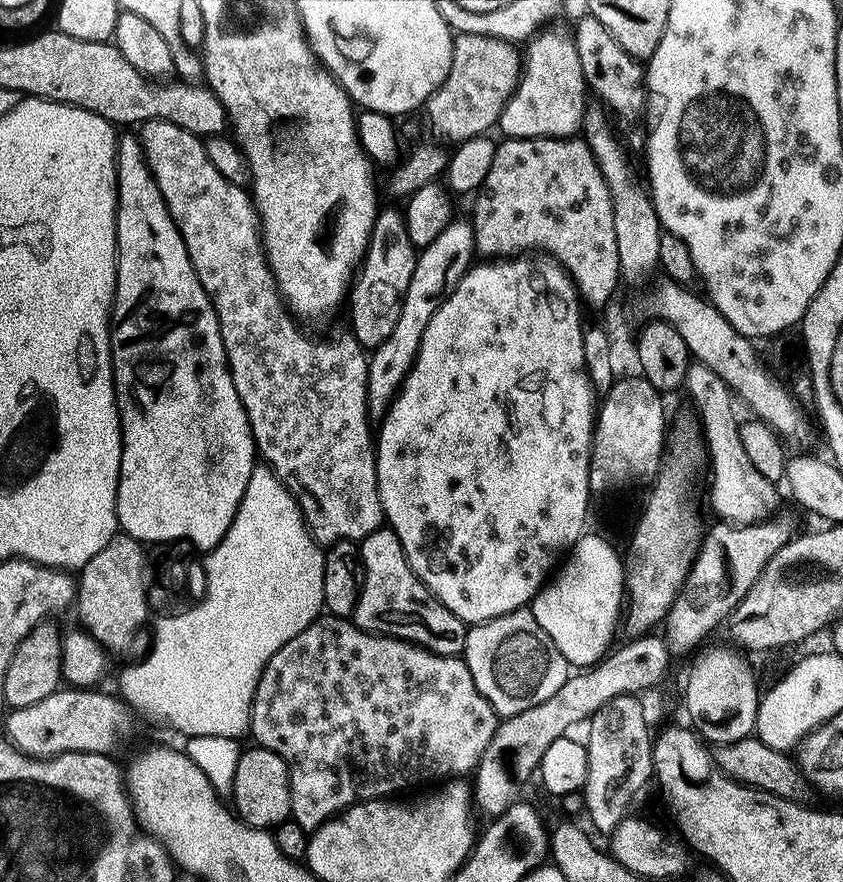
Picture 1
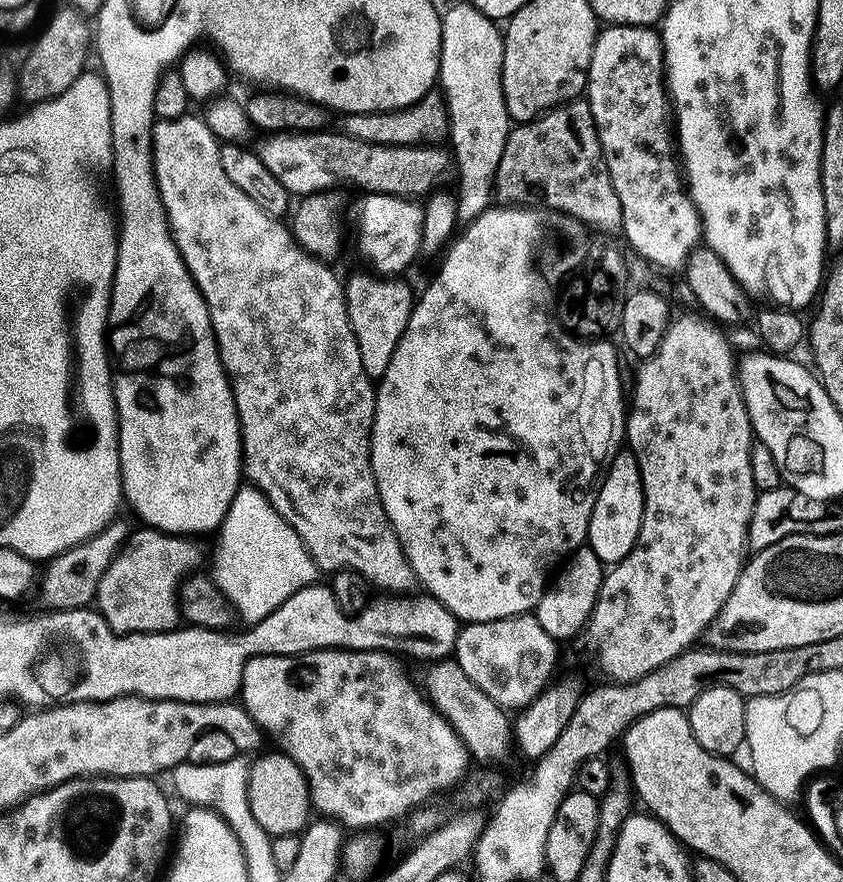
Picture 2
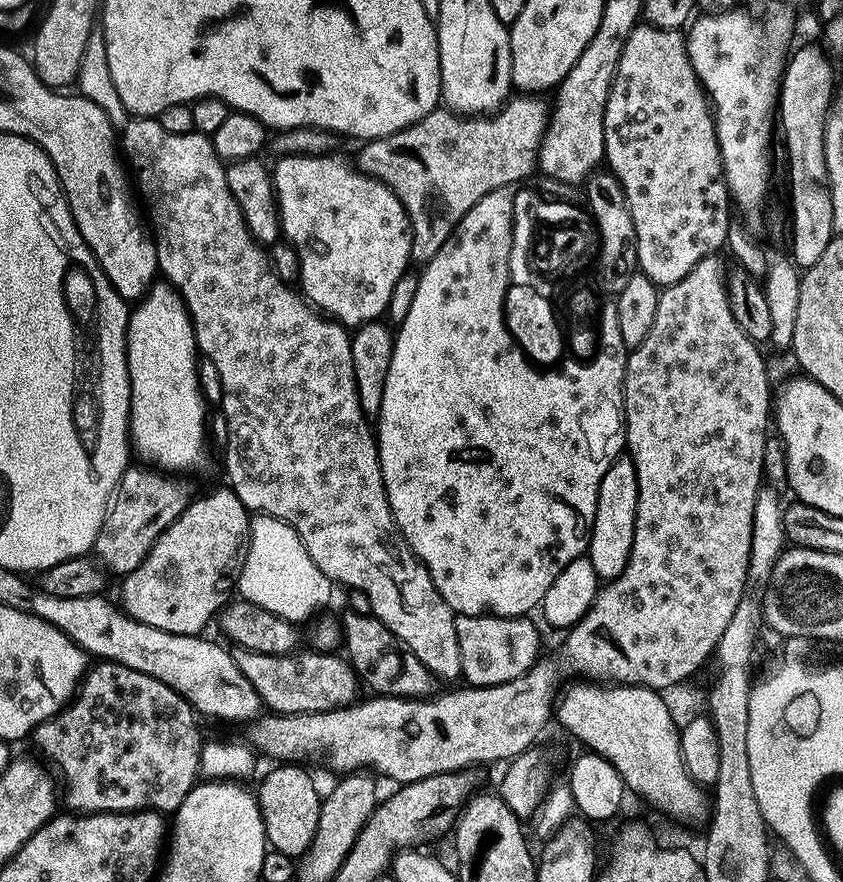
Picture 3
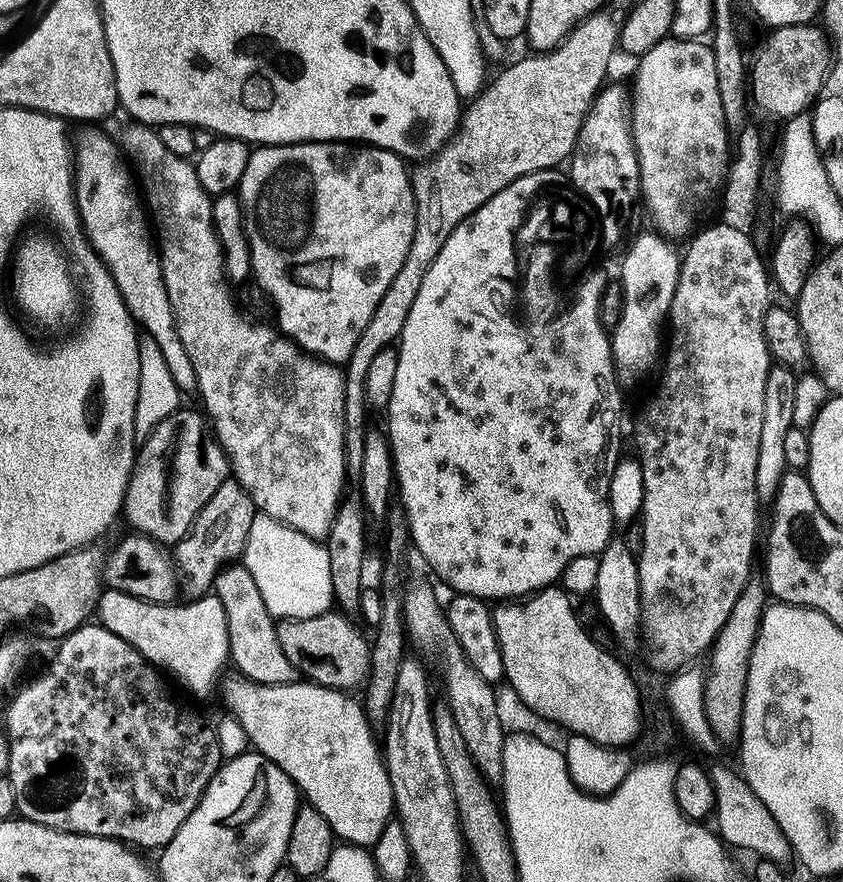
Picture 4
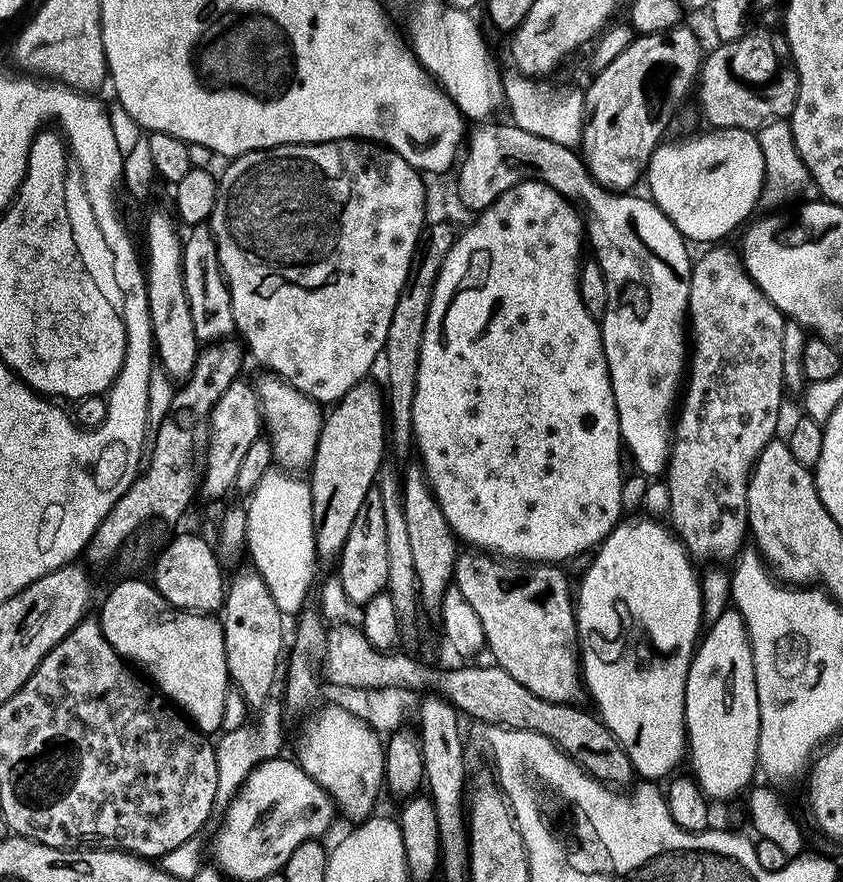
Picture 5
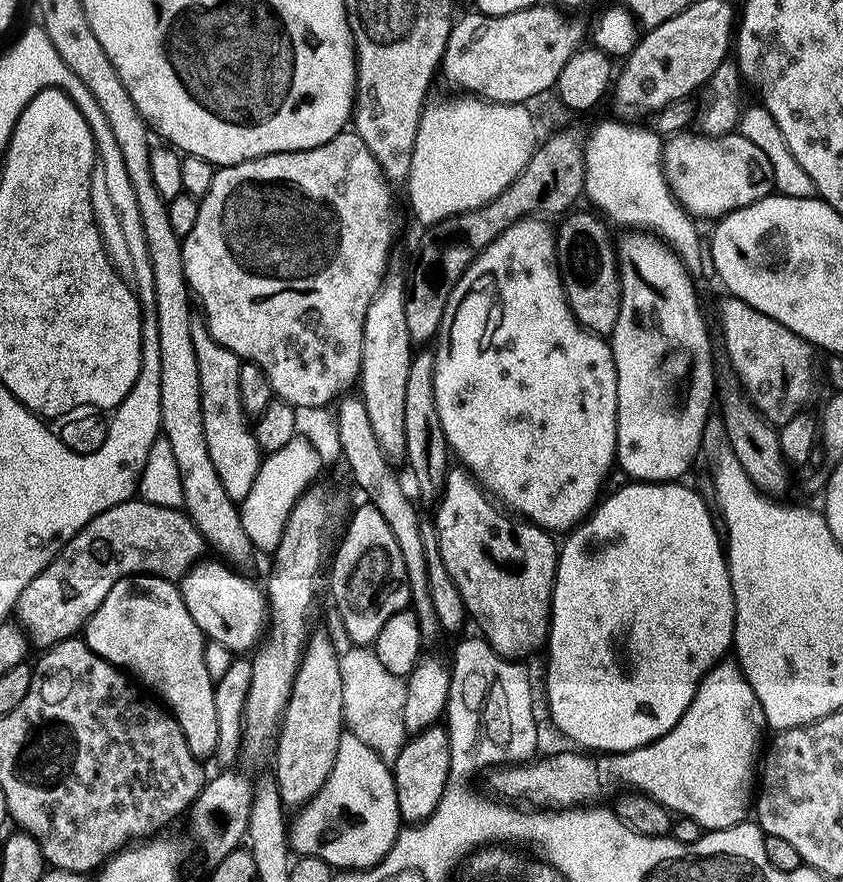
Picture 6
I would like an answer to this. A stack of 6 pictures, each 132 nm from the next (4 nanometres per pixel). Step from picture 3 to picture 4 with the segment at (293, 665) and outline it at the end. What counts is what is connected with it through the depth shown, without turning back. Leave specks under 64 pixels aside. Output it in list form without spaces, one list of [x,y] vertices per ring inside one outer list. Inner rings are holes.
[[[240,562],[221,568],[216,576],[214,594],[226,610],[228,655],[231,663],[236,663],[235,671],[259,684],[290,684],[295,681],[298,673],[290,666],[290,658],[286,658],[276,637],[277,621],[266,610],[266,602],[262,602],[262,594],[258,594],[250,570]]]

